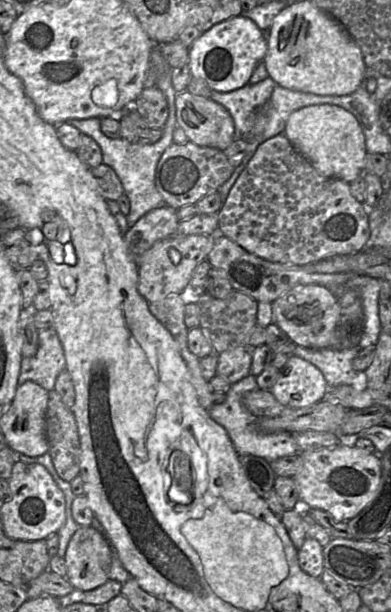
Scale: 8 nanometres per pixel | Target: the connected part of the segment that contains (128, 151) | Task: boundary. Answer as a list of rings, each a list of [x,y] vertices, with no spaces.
[[[176,106],[168,107],[168,119],[164,126],[163,135],[153,144],[130,143],[125,139],[110,139],[103,134],[100,127],[100,118],[74,119],[66,121],[76,127],[81,133],[93,138],[100,146],[105,165],[111,167],[118,175],[124,193],[130,200],[130,213],[126,217],[128,227],[134,226],[137,221],[153,209],[165,206],[161,194],[155,184],[157,164],[165,150],[173,143],[173,131],[177,127]]]

